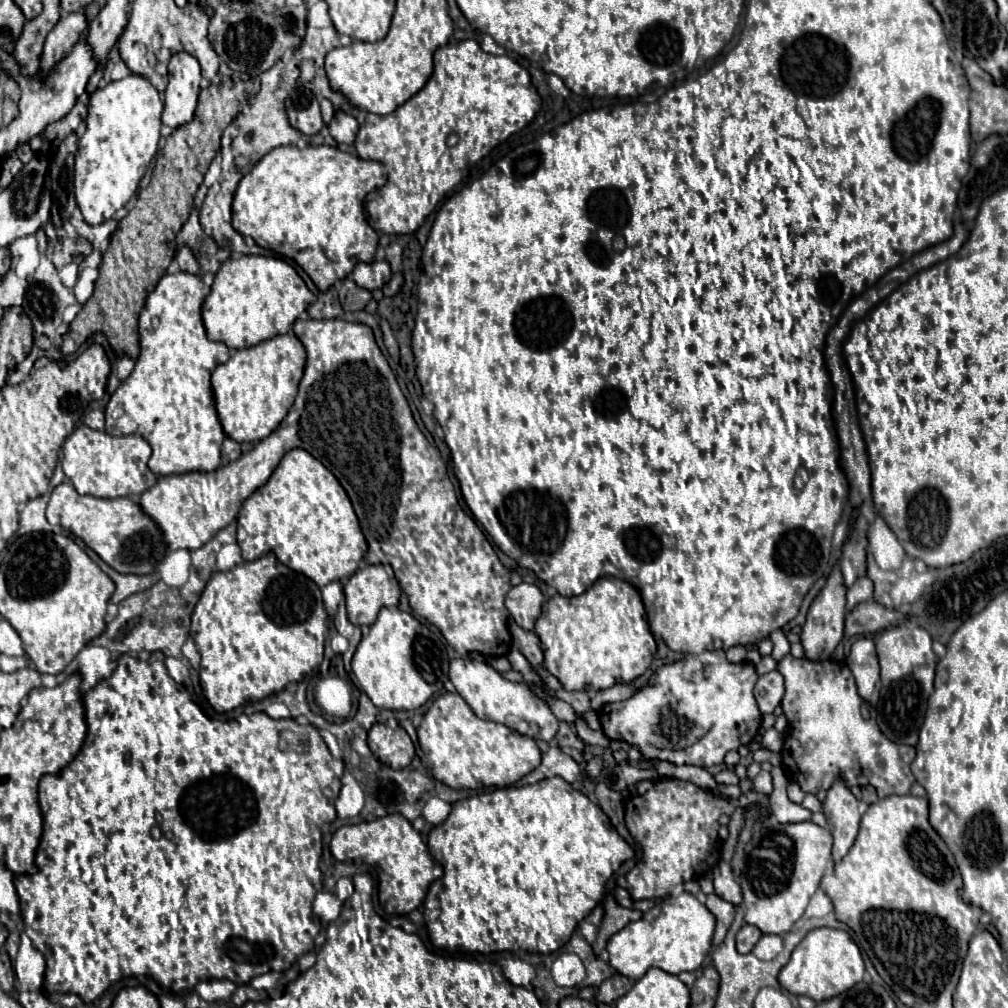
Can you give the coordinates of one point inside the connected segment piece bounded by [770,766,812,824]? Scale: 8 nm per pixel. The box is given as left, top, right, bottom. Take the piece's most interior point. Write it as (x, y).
(786, 812)

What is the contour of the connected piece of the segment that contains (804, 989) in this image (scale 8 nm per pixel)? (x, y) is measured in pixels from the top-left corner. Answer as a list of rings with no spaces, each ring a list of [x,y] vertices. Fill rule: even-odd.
[[[814,928],[804,936],[804,940],[792,952],[788,964],[780,970],[778,982],[790,994],[808,996],[816,1002],[822,1002],[834,998],[836,994],[842,994],[856,982],[862,982],[862,976],[864,976],[862,954],[860,948],[850,938],[850,934],[834,928]]]

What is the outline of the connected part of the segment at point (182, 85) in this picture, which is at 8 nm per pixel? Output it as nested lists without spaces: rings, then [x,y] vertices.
[[[174,54],[168,64],[168,86],[162,122],[170,128],[188,124],[194,118],[200,92],[200,64],[190,54]]]

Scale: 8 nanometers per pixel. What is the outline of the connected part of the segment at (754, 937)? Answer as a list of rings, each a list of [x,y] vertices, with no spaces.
[[[744,924],[744,926],[740,928],[738,936],[736,936],[736,950],[738,950],[740,954],[752,952],[752,948],[754,948],[754,944],[760,940],[760,936],[762,936],[762,932],[756,930],[756,926]]]

